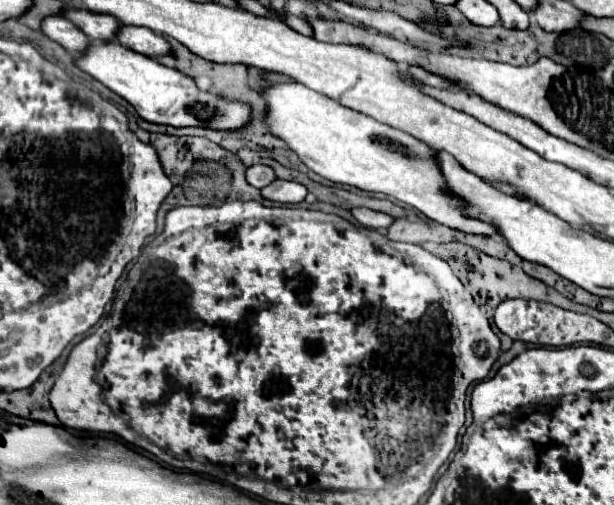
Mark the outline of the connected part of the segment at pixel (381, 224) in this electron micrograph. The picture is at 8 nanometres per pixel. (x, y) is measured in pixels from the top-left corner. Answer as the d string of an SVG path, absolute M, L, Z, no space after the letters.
M354 208L352 214L366 228L388 228L388 226L394 224L394 218L390 214L376 212L376 210L370 210L370 208Z

